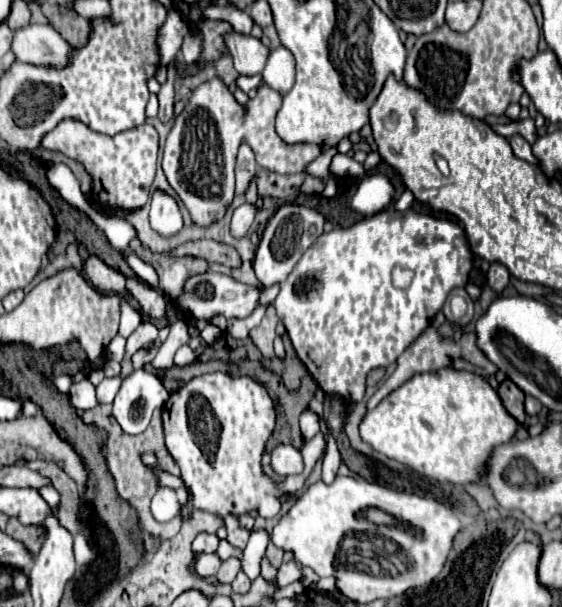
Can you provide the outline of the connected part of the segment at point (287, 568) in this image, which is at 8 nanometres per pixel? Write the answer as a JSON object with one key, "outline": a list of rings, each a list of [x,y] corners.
{"outline":[[[286,562],[278,568],[278,574],[276,574],[276,586],[278,588],[284,588],[296,580],[300,580],[300,566],[296,562]]]}

